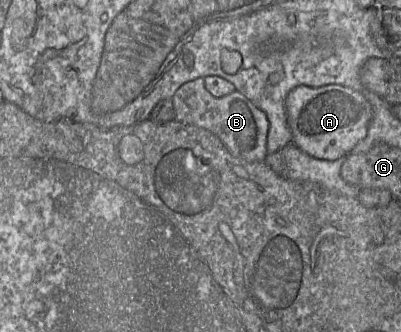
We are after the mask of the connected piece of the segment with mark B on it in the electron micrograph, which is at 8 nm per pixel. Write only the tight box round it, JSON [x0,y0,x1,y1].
[172,78,269,162]

